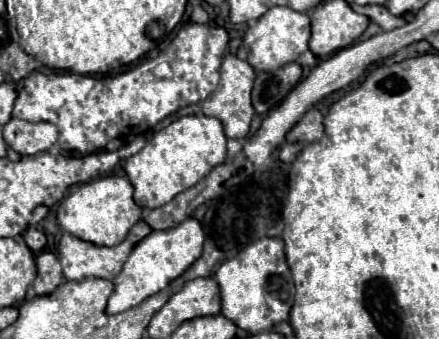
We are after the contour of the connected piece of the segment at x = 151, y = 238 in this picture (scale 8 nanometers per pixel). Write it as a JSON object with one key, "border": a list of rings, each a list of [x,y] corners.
{"border":[[[187,218],[179,226],[167,228],[167,230],[153,230],[149,236],[145,236],[129,254],[127,262],[123,264],[123,270],[113,280],[113,294],[107,300],[105,314],[119,314],[125,312],[137,304],[141,304],[145,298],[161,292],[171,280],[181,276],[203,252],[203,228],[195,218]]]}

